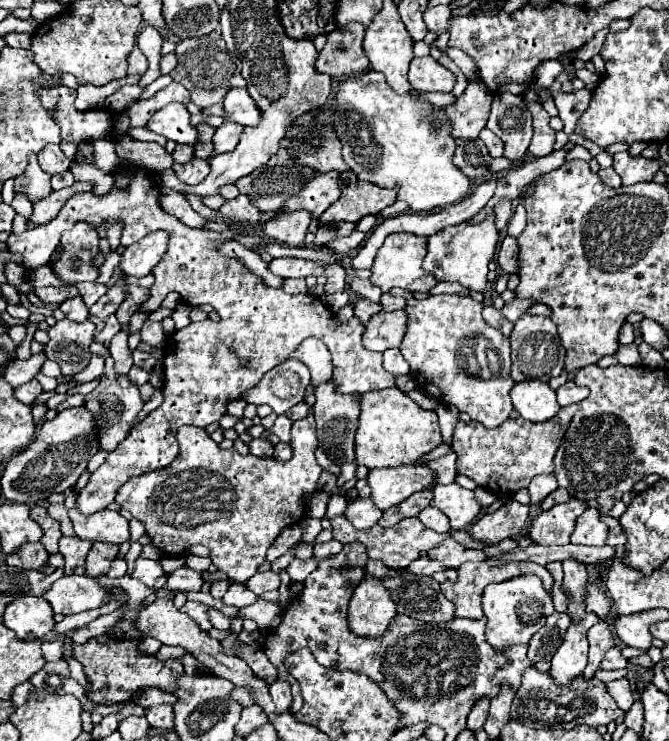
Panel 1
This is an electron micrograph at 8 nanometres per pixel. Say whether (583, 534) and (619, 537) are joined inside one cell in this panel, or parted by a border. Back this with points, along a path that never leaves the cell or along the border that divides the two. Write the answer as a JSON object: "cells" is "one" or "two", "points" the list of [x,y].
{"cells":"two","points":[[600,514],[600,519],[609,527],[609,537],[606,543]]}

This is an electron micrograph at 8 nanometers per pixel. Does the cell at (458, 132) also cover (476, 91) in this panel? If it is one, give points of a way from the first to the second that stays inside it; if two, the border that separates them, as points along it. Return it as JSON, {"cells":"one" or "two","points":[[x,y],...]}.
{"cells":"one","points":[[472,112]]}

